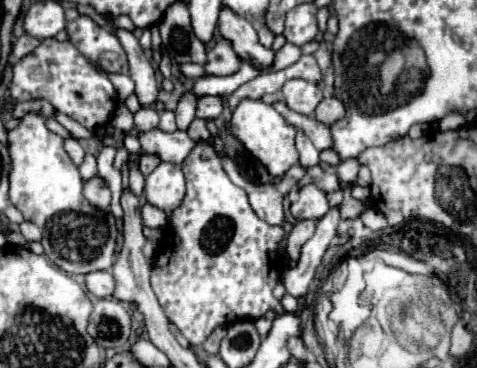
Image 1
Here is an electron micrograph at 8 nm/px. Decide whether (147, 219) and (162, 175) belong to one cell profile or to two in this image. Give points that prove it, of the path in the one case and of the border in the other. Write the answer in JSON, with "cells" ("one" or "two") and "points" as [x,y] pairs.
{"cells":"two","points":[[144,202],[151,203],[152,205],[159,207],[160,209],[162,209],[162,211],[165,211],[167,214],[169,214]]}

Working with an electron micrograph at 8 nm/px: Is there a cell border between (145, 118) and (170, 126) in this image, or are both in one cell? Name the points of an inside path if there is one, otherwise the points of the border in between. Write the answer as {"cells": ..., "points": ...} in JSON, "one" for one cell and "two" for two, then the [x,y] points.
{"cells":"two","points":[[158,128],[160,122],[160,111]]}

